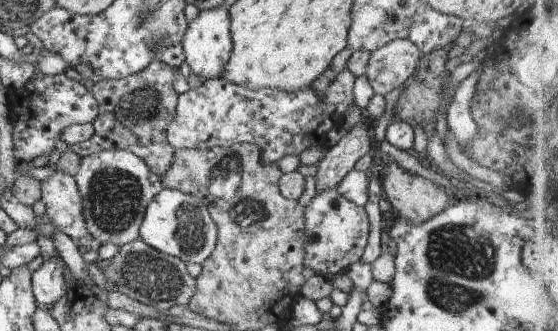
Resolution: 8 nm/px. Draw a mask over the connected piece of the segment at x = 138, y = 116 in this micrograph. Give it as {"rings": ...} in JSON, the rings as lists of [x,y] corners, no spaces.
{"rings":[[[153,60],[141,73],[121,79],[95,82],[92,94],[98,103],[98,116],[92,126],[94,134],[89,140],[69,146],[57,140],[57,153],[72,151],[79,157],[87,157],[103,150],[127,149],[138,155],[159,177],[169,171],[175,149],[166,139],[166,127],[176,114],[178,94],[174,88],[174,73],[177,69]]]}

